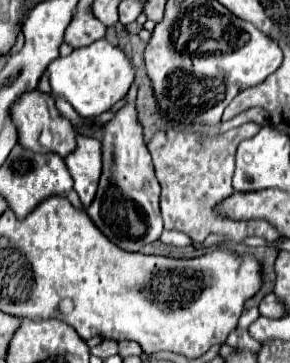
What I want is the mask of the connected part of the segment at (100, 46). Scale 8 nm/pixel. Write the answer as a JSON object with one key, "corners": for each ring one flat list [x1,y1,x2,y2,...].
{"corners":[[105,38,95,40,91,46,75,48,69,56,59,56,49,64,47,72,51,82,51,96,57,98,59,94,83,118,95,118,101,112,107,112,127,94,129,86,133,84,133,68,127,56]]}

